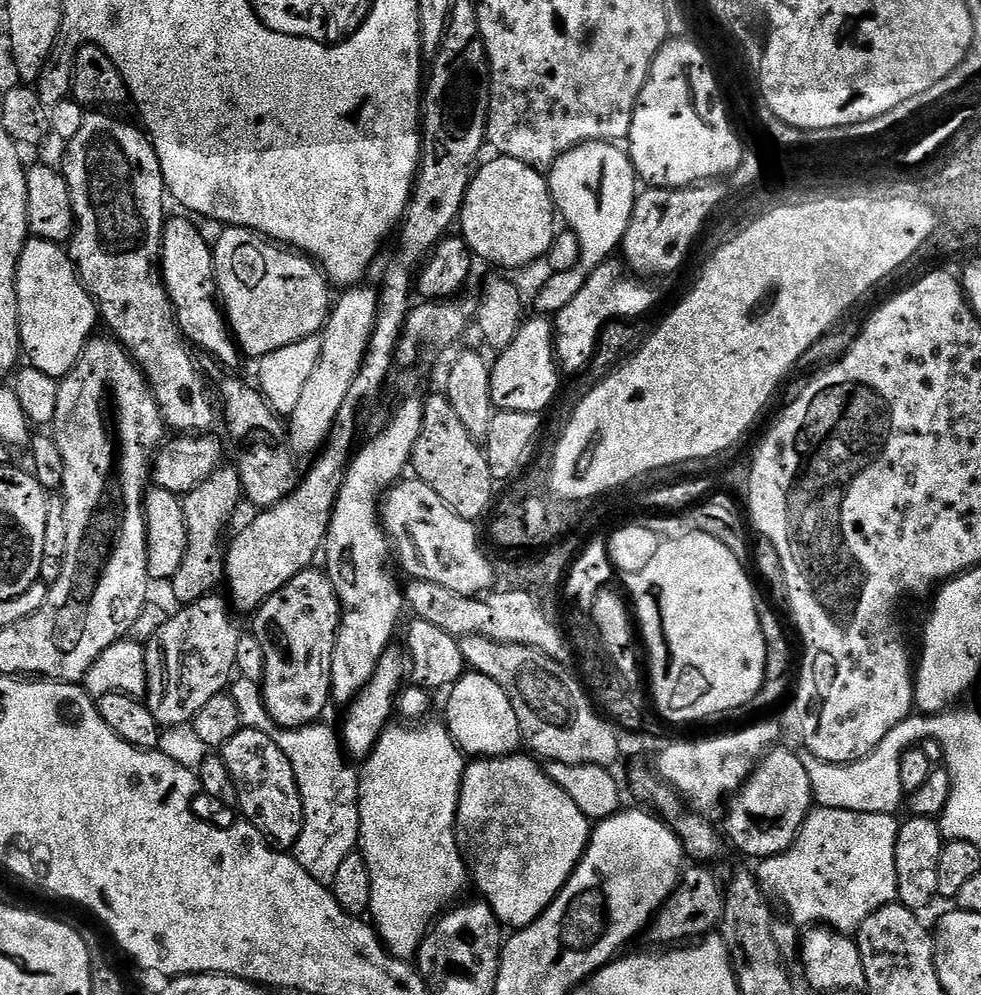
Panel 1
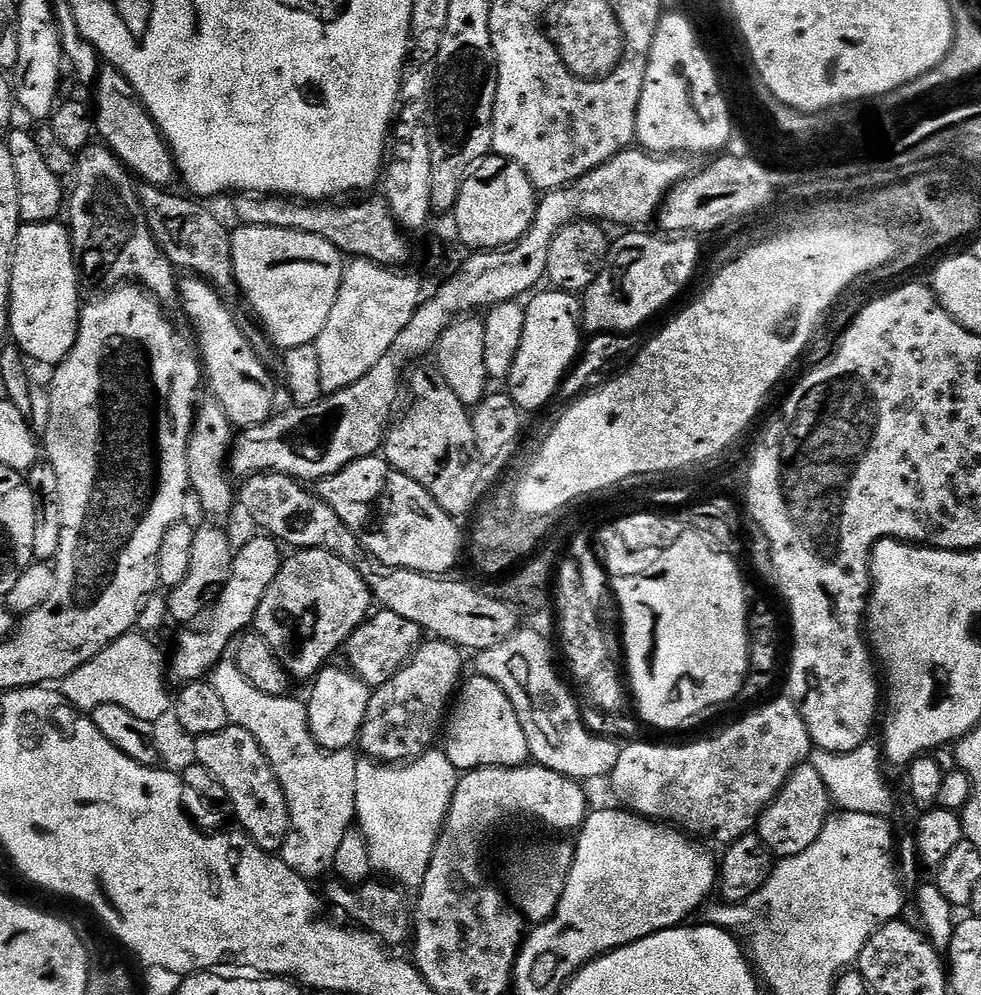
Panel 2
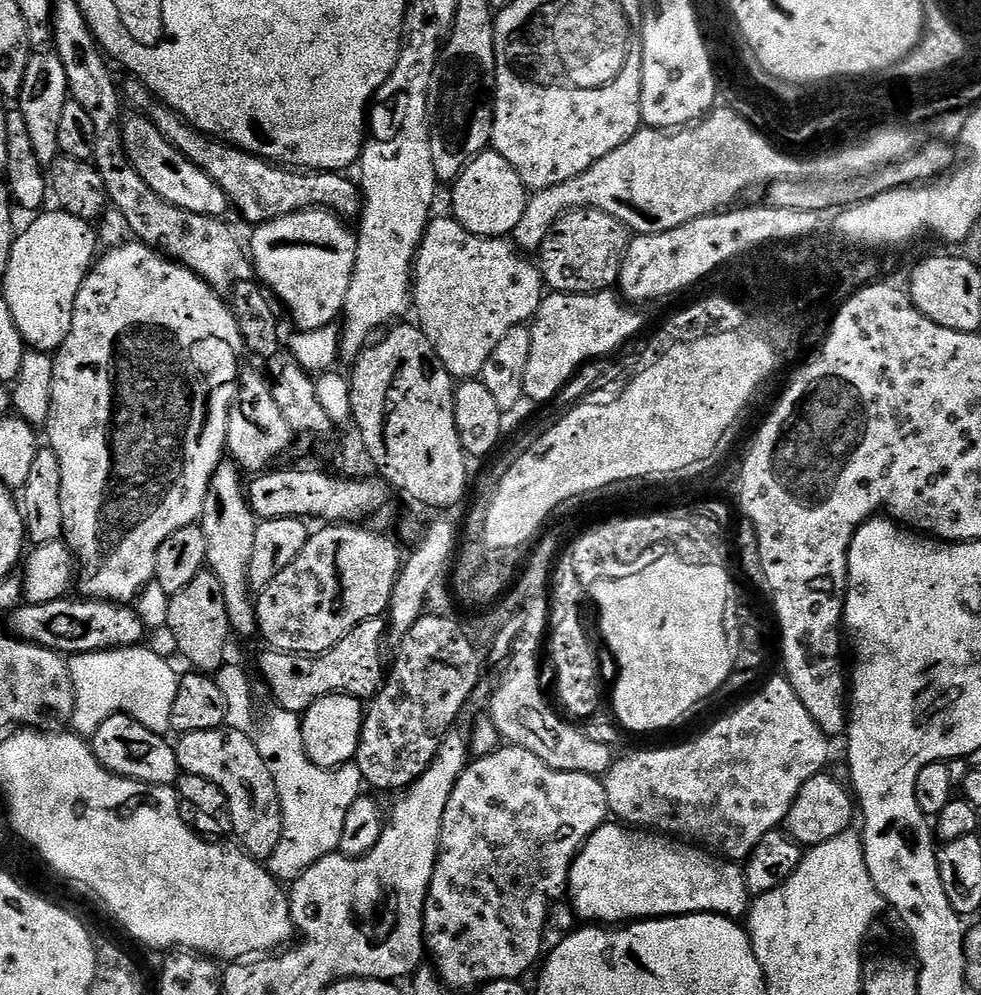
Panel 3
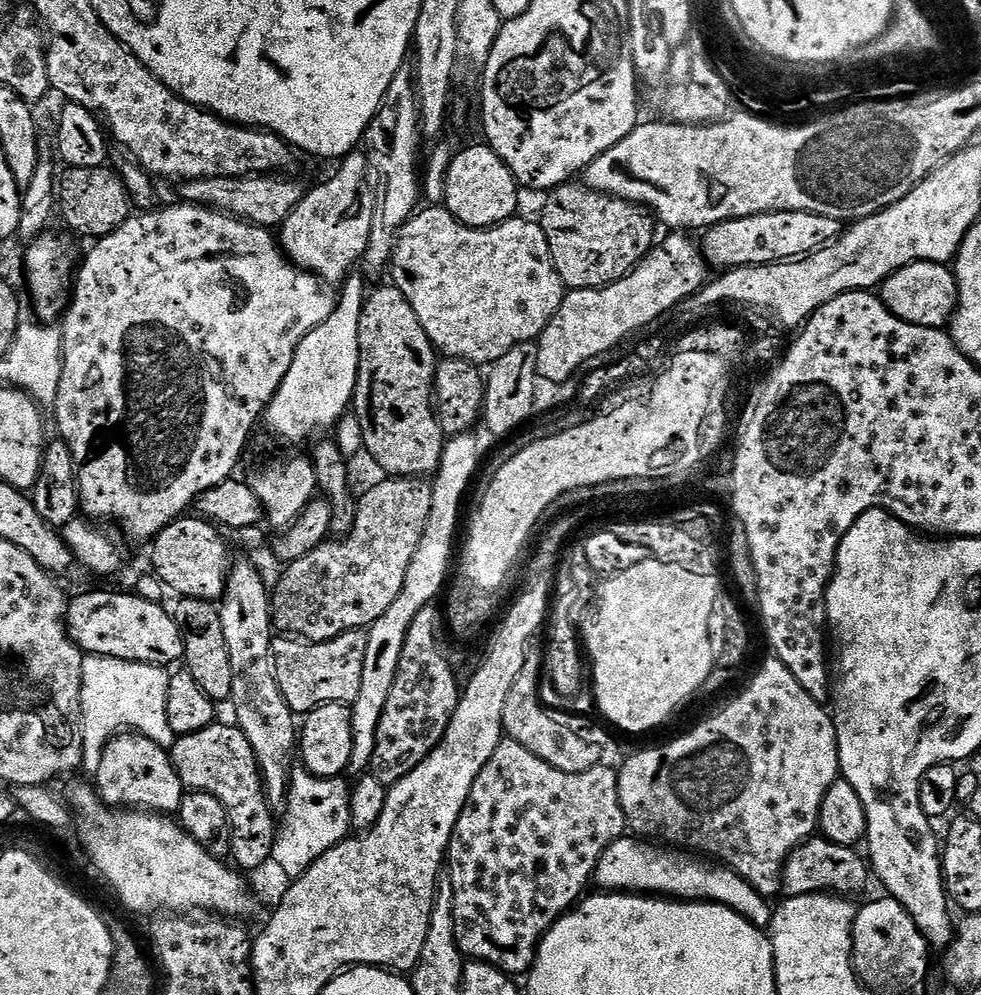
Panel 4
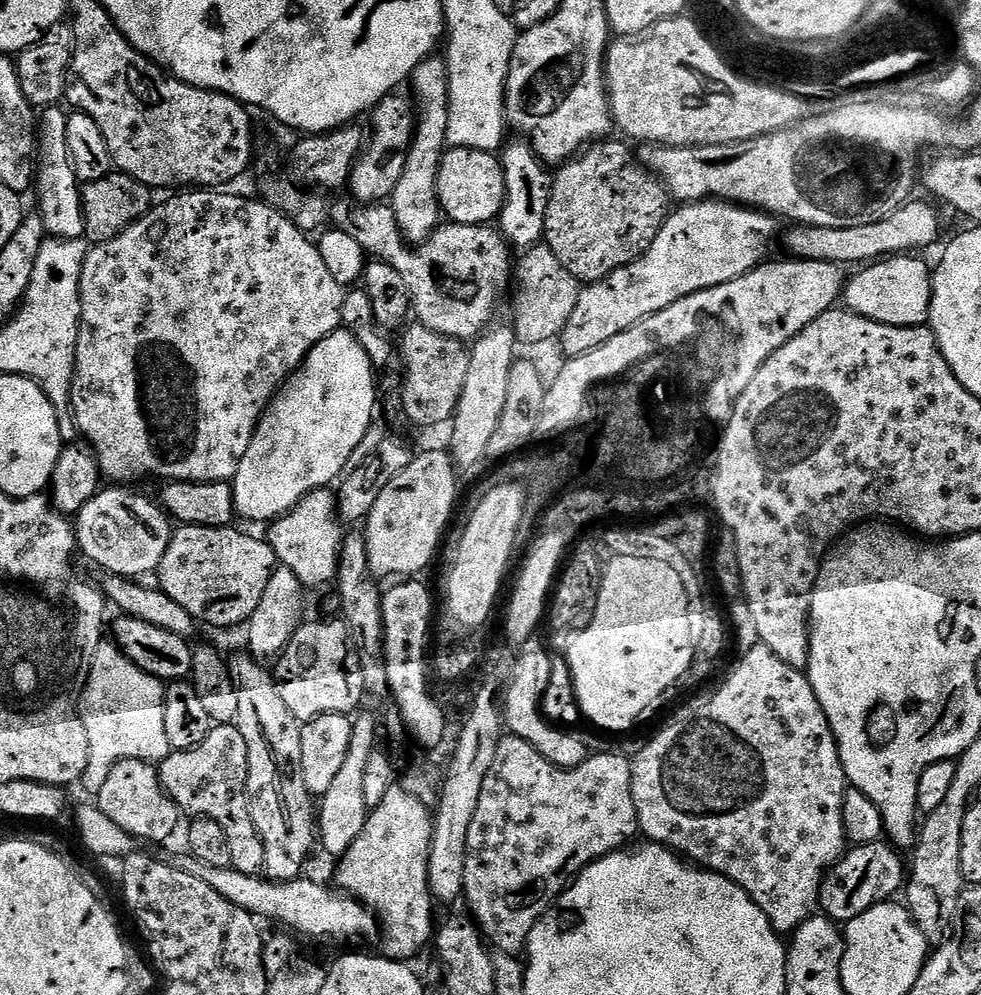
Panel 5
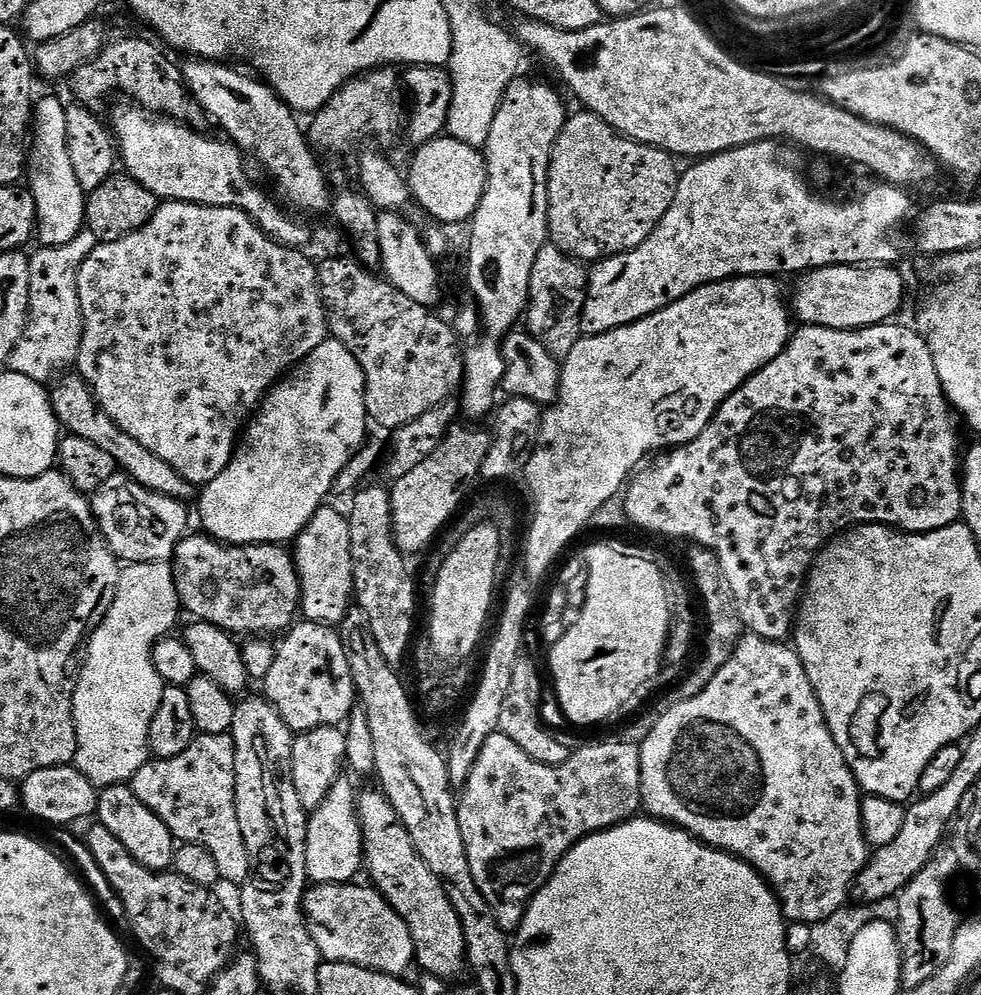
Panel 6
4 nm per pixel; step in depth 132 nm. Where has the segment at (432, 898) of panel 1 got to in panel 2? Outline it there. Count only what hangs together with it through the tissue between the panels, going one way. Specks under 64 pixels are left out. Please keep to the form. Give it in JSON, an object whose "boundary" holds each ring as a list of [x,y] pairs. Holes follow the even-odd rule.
{"boundary":[[[443,750],[426,751],[416,760],[410,760],[403,764],[382,764],[367,758],[357,759],[356,773],[354,774],[354,798],[356,799],[355,823],[358,825],[358,830],[360,833],[362,833],[362,835],[366,838],[368,849],[370,850],[370,862],[372,863],[373,869],[375,869],[377,873],[385,872],[386,875],[393,876],[393,878],[388,877],[393,881],[401,880],[401,882],[396,881],[401,885],[412,883],[412,885],[415,885],[417,883],[418,877],[421,875],[421,873],[423,873],[424,869],[428,867],[428,863],[432,857],[432,851],[434,850],[434,846],[440,837],[440,831],[444,828],[444,819],[446,818],[446,814],[452,805],[452,795],[456,789],[457,779],[458,771],[451,764],[450,759],[447,757],[445,752],[443,752]]]}

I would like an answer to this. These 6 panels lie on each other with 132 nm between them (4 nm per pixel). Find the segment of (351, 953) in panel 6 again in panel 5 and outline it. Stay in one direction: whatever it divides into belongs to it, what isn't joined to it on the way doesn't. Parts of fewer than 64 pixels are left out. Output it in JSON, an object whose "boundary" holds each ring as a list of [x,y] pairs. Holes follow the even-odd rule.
{"boundary":[[[170,852],[162,856],[164,863],[174,866],[176,870],[184,874],[193,875],[194,878],[201,879],[208,886],[218,891],[222,898],[226,898],[232,905],[241,906],[248,913],[263,919],[268,918],[312,938],[322,938],[332,942],[352,942],[360,938],[375,937],[378,932],[378,921],[372,912],[365,907],[359,900],[353,899],[347,893],[342,893],[333,887],[326,887],[314,880],[306,879],[306,876],[296,877],[294,880],[270,881],[260,876],[242,874],[235,868],[222,868],[210,866],[208,863],[196,859],[189,852],[174,855]]]}

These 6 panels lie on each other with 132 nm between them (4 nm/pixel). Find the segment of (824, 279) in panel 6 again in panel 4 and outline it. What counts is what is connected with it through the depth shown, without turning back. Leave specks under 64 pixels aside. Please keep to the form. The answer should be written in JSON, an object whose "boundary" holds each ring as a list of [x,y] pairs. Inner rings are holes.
{"boundary":[[[919,260],[902,266],[890,278],[886,278],[878,295],[884,305],[902,322],[927,328],[944,328],[956,315],[956,304],[960,300],[960,287],[956,273],[948,264],[935,264],[929,260]]]}

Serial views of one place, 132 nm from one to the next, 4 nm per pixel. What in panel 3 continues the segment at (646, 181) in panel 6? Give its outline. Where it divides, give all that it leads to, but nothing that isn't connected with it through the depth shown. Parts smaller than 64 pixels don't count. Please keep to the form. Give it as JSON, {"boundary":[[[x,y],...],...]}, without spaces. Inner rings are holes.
{"boundary":[[[575,208],[572,212],[565,212],[540,247],[540,275],[552,292],[569,292],[583,296],[607,292],[620,279],[622,258],[628,249],[629,239],[629,228],[618,222],[618,218],[602,210]]]}

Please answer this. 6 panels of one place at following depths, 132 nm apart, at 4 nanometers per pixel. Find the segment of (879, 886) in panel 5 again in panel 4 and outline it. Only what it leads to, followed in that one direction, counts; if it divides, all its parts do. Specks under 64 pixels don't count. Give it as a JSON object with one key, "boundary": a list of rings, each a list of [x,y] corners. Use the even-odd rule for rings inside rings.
{"boundary":[[[816,834],[804,841],[803,844],[793,849],[788,856],[788,861],[784,864],[783,870],[780,872],[780,886],[785,897],[789,896],[805,896],[814,892],[827,892],[843,896],[845,898],[855,897],[855,892],[860,892],[868,884],[868,876],[870,880],[870,864],[863,855],[856,853],[855,847],[846,844],[835,844],[824,839],[823,835]]]}

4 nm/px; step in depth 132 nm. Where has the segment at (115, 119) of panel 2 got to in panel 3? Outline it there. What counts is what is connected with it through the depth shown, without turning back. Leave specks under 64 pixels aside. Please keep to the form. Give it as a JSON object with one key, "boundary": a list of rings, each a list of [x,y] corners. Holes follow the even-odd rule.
{"boundary":[[[129,115],[123,121],[122,142],[125,143],[126,154],[134,170],[142,174],[142,182],[146,182],[146,186],[150,186],[150,190],[154,190],[158,198],[178,206],[178,210],[190,210],[190,214],[206,214],[217,218],[227,217],[230,205],[226,190],[222,190],[222,186],[218,186],[218,182],[214,182],[214,178],[206,174],[206,170],[194,166],[194,162],[190,162],[186,154],[178,151],[164,137],[162,130],[154,126],[154,122],[148,115],[132,115],[136,116]]]}

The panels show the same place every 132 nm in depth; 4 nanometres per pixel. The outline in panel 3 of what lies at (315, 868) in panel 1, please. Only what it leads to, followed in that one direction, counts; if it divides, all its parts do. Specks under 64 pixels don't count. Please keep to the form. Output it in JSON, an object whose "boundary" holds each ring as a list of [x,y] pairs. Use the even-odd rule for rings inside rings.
{"boundary":[[[225,662],[214,673],[214,679],[218,690],[222,690],[222,698],[226,698],[225,725],[252,737],[252,741],[258,746],[258,754],[262,754],[262,762],[266,762],[266,770],[270,770],[270,778],[274,778],[274,786],[278,790],[278,798],[282,806],[282,839],[278,841],[274,854],[270,854],[266,867],[275,880],[291,882],[306,874],[306,870],[310,870],[314,862],[333,855],[339,849],[342,842],[342,825],[346,822],[346,814],[350,811],[354,798],[362,794],[364,779],[354,762],[337,768],[323,768],[310,762],[306,754],[306,746],[302,742],[301,713],[273,707],[269,716],[259,720],[256,717],[256,708],[252,705],[252,684],[248,681],[247,674],[238,665]]]}

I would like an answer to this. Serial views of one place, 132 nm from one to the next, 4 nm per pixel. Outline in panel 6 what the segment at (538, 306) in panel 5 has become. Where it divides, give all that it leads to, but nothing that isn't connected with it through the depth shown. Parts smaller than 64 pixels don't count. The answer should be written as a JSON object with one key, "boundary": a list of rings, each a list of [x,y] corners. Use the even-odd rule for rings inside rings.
{"boundary":[[[551,242],[545,244],[534,262],[532,294],[526,313],[527,331],[540,338],[545,335],[543,332],[550,331],[555,324],[564,324],[567,320],[575,321],[583,312],[588,297],[588,273],[589,269],[581,261],[572,259]]]}

